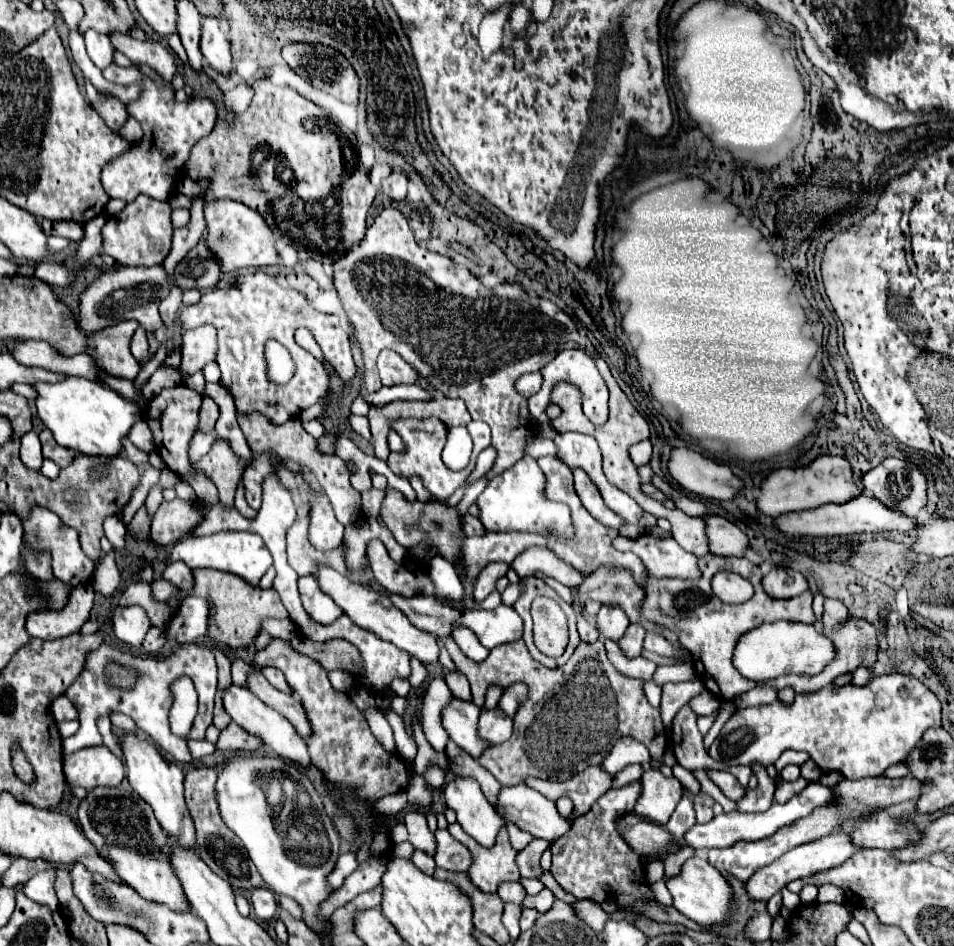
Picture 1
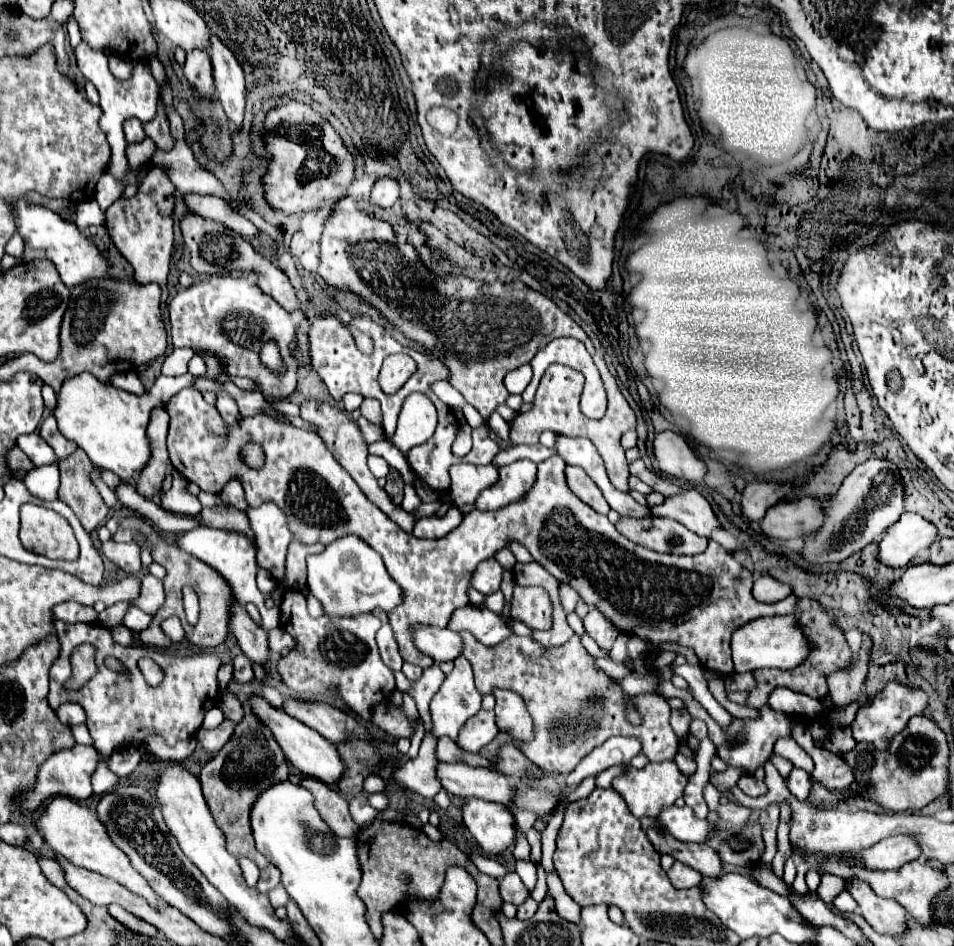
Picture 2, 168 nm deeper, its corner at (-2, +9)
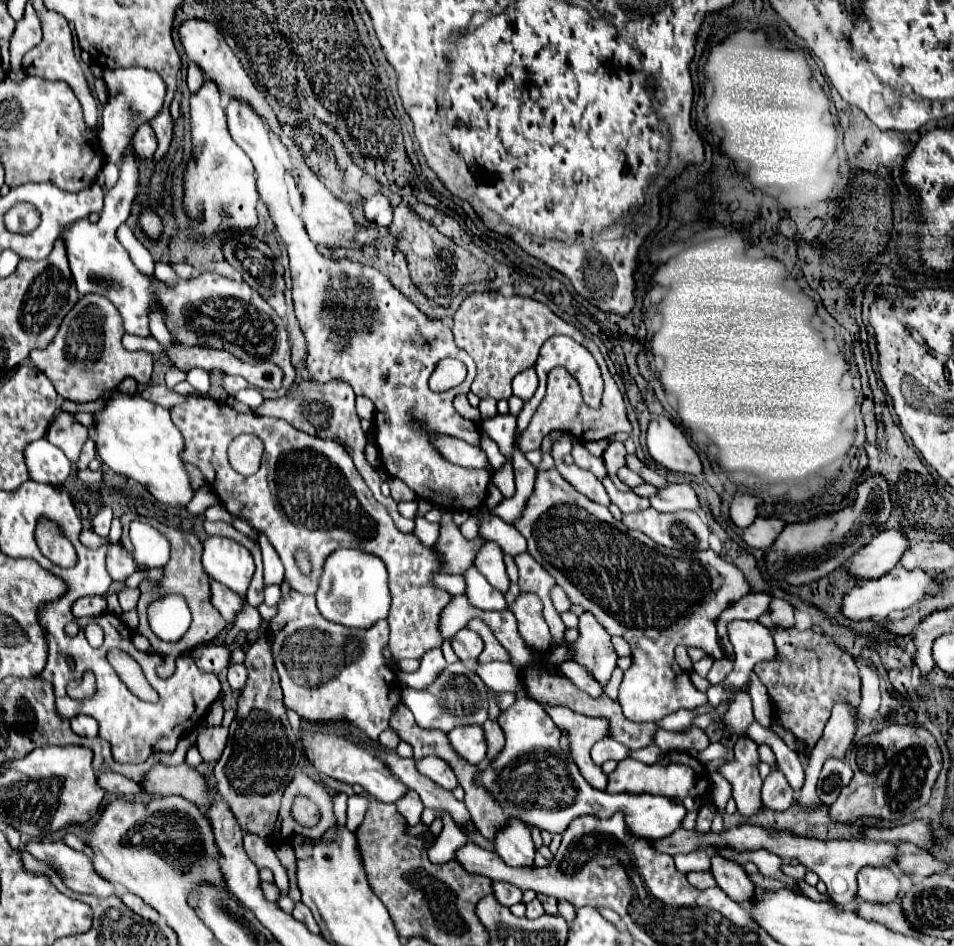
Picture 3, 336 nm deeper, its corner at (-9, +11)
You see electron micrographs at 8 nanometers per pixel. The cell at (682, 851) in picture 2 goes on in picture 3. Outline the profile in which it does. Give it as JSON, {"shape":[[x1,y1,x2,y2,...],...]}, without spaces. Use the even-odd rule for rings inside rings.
{"shape":[[715,855,711,859,711,875,715,877,717,885,737,903,747,903,749,897,753,897,755,885,749,881,749,875,743,871,743,867,735,861,729,861,721,855]]}

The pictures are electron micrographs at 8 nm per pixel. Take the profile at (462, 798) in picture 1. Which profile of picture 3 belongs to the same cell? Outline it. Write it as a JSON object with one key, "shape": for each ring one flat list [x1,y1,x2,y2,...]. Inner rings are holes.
{"shape":[[507,819,507,823,495,833,493,847,507,865,533,865,535,845,531,841,531,831,519,819]]}

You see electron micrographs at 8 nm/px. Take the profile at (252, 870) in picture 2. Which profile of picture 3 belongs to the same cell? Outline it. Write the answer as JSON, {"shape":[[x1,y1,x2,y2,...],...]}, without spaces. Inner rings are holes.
{"shape":[[245,835,243,837,243,847,247,857,257,865,257,869,271,869,275,875,275,883,281,885,283,889,287,889,287,873,281,867,275,851,271,845,265,845,265,841,261,841,261,837,253,837,253,835]]}

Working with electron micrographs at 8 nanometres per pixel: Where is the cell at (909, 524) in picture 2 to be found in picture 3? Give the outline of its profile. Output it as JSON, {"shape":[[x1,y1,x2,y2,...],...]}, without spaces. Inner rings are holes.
{"shape":[[885,529,851,557,847,569,859,579,877,579,901,561,909,545,911,541,901,529]]}

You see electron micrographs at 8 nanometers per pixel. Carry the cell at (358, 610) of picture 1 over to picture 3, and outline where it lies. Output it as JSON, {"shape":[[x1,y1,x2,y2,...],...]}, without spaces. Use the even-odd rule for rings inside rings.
{"shape":[[461,629,449,641,451,641,451,647,453,647,455,655,461,661,475,661,479,657,481,649,483,649,481,637,477,637,477,633,473,633,471,629]]}

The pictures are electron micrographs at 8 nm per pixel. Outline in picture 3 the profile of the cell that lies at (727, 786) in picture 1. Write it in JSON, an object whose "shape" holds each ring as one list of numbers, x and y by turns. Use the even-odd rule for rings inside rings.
{"shape":[[771,771,771,775,763,781,761,799,767,809,785,811,793,801,793,789,785,781,785,775,781,771]]}

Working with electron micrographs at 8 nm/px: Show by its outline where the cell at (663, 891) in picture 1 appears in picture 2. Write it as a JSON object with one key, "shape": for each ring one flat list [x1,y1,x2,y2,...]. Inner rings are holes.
{"shape":[[674,863,674,867,668,871,670,881,680,887,680,889,688,889,688,887,696,887,702,883,702,875,698,871,694,871,692,867,686,867,684,863]]}

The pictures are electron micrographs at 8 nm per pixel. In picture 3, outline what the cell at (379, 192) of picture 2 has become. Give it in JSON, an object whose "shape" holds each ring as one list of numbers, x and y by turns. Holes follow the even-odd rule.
{"shape":[[375,193,371,199,365,201,365,215,377,221,377,225,387,227,391,225,391,219,393,219,393,205,383,193]]}

